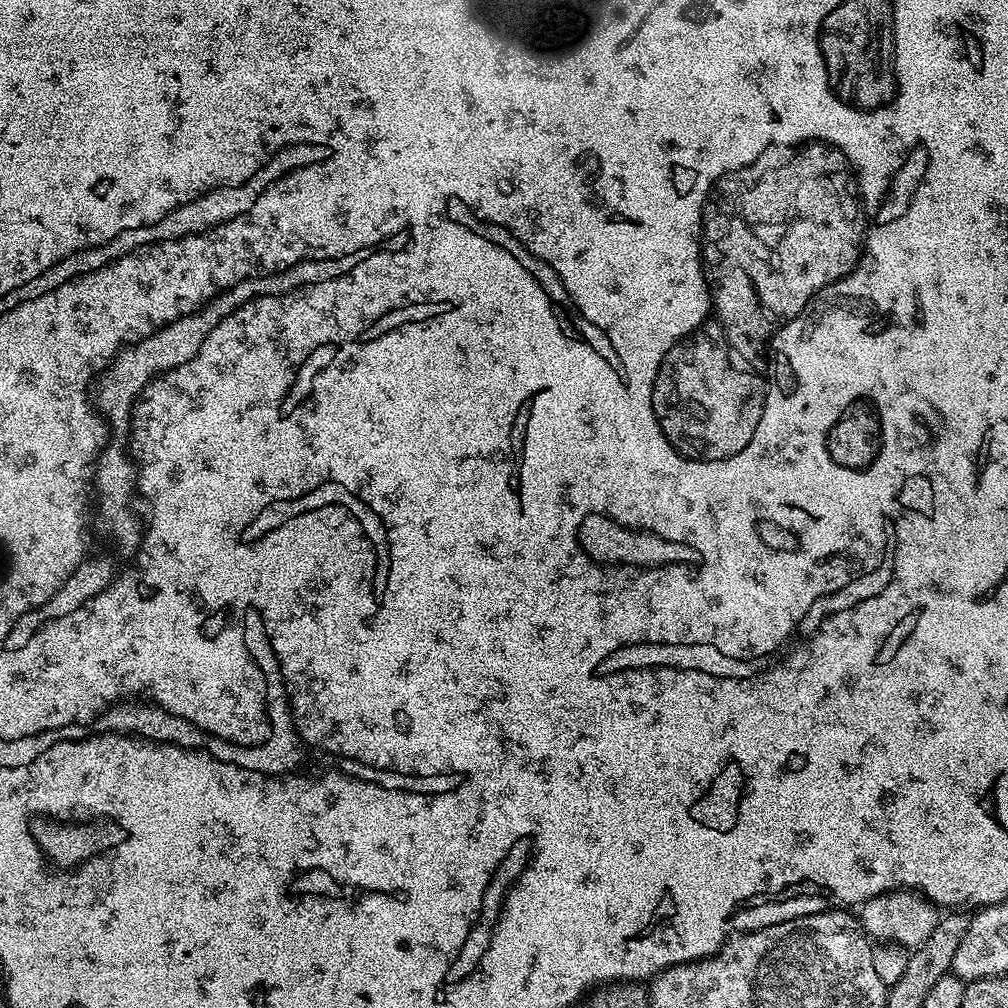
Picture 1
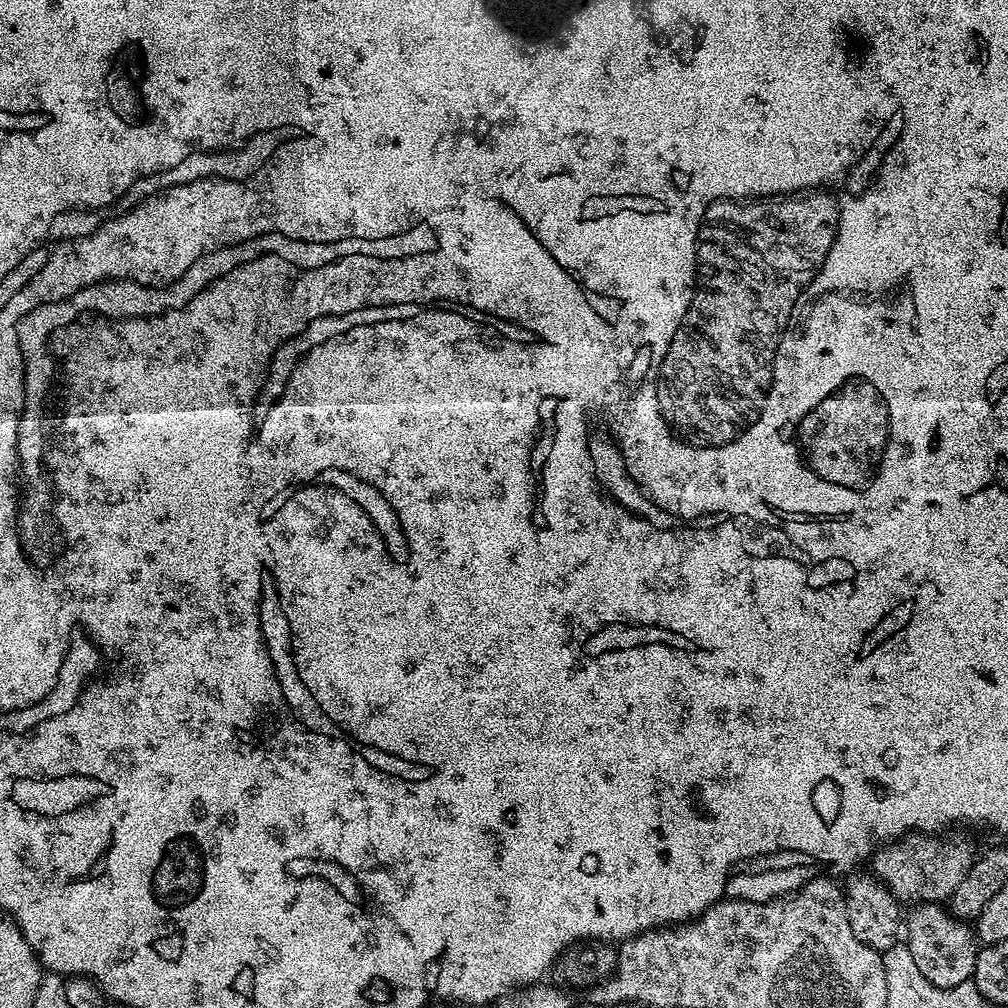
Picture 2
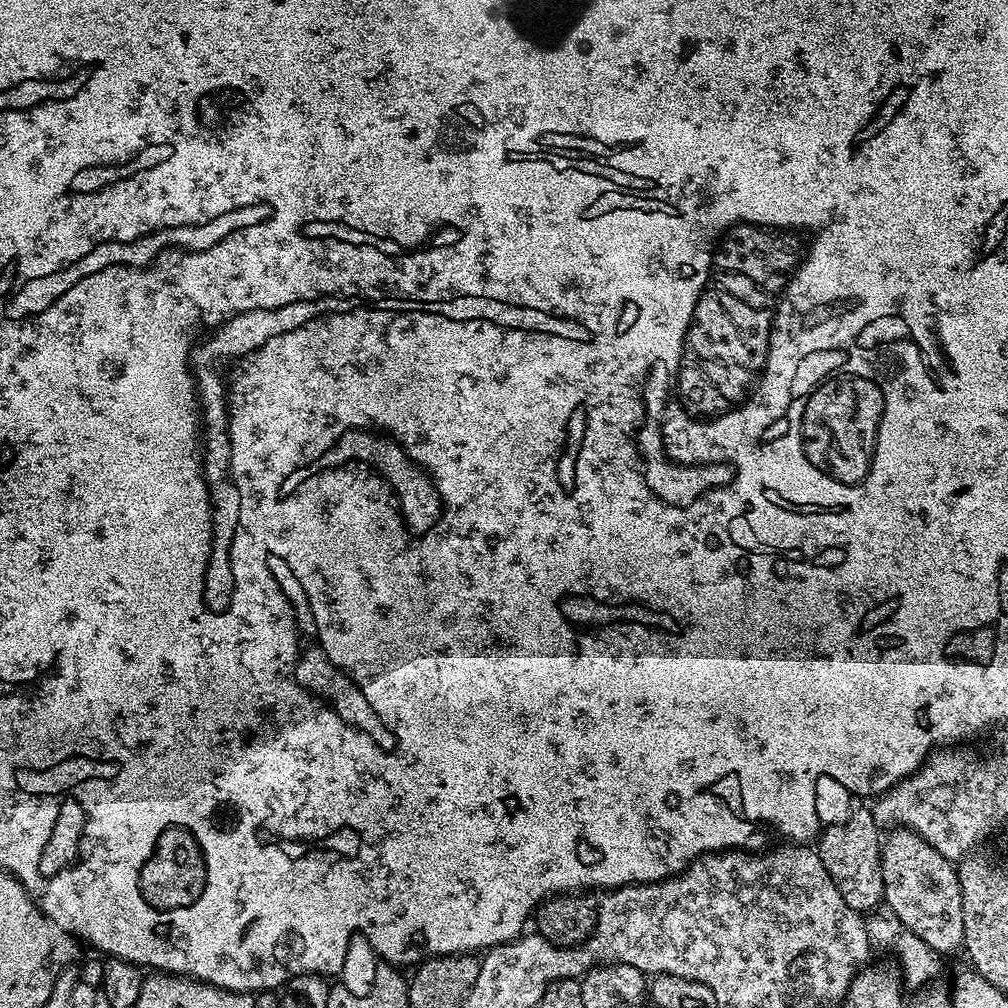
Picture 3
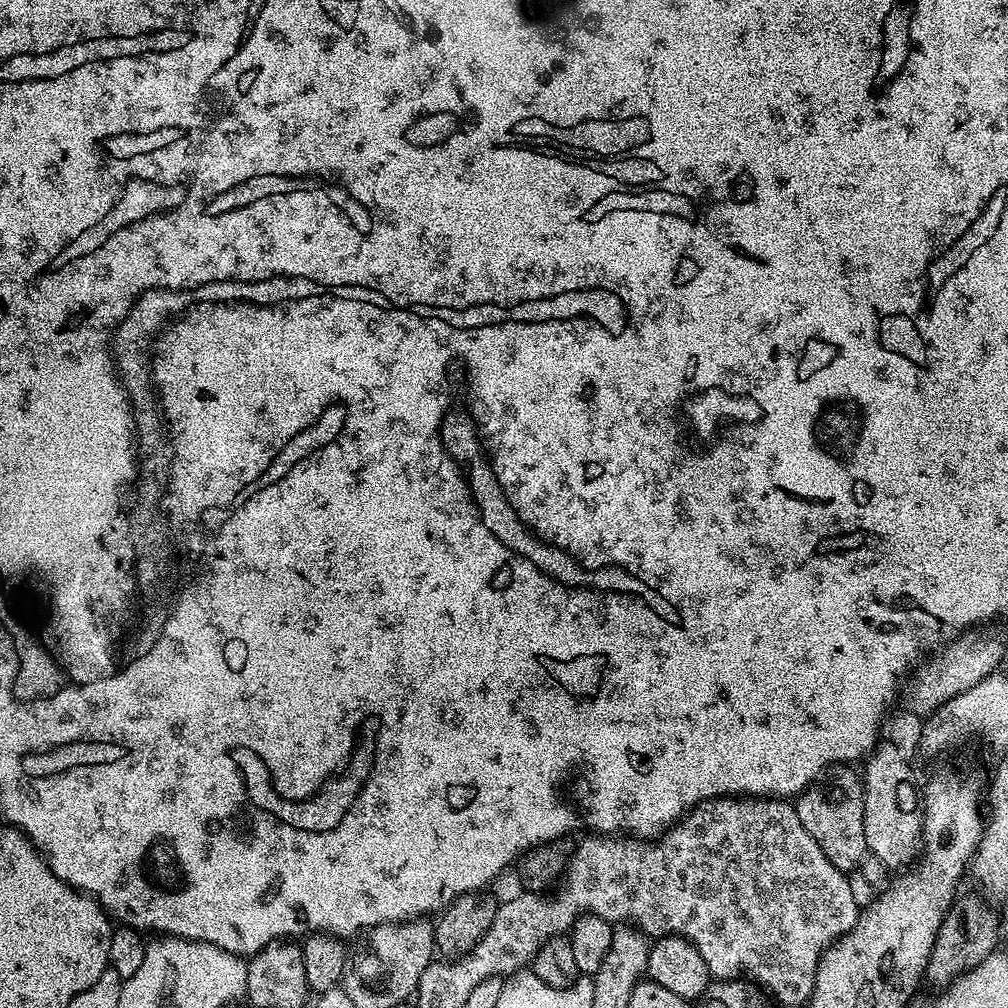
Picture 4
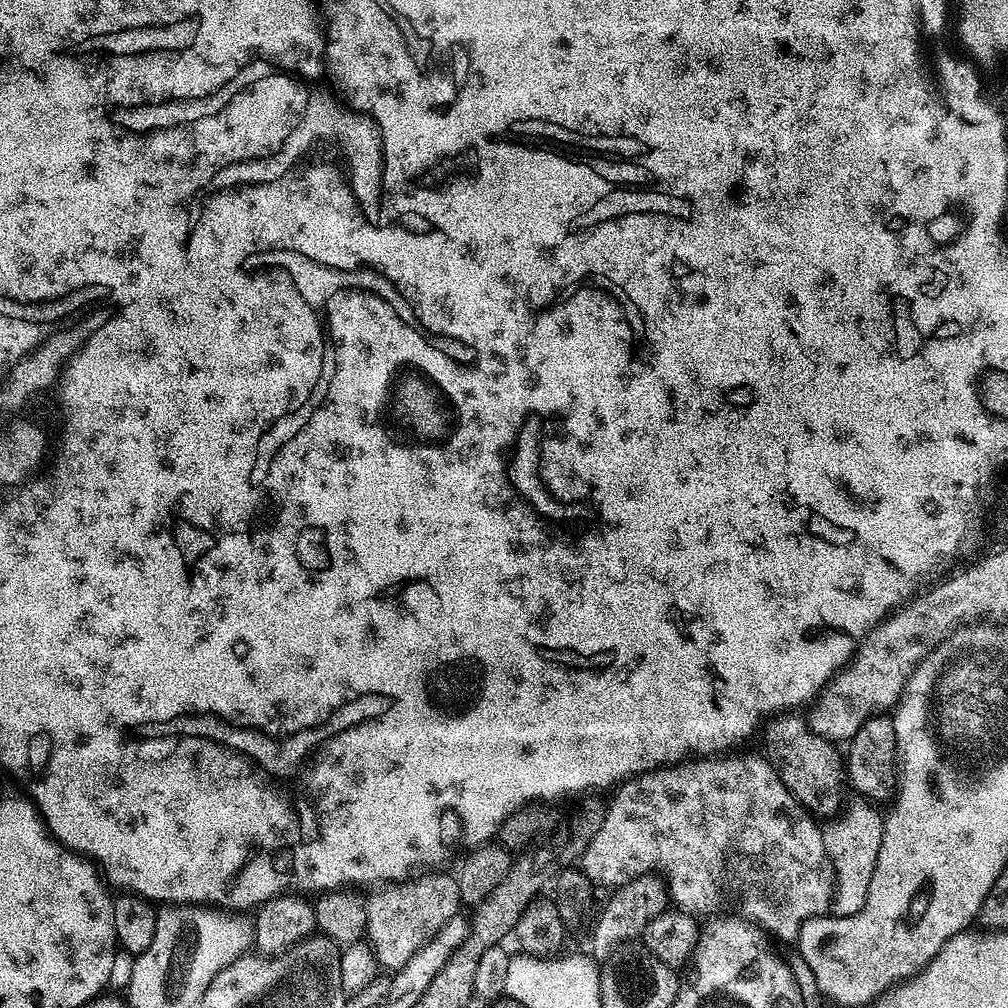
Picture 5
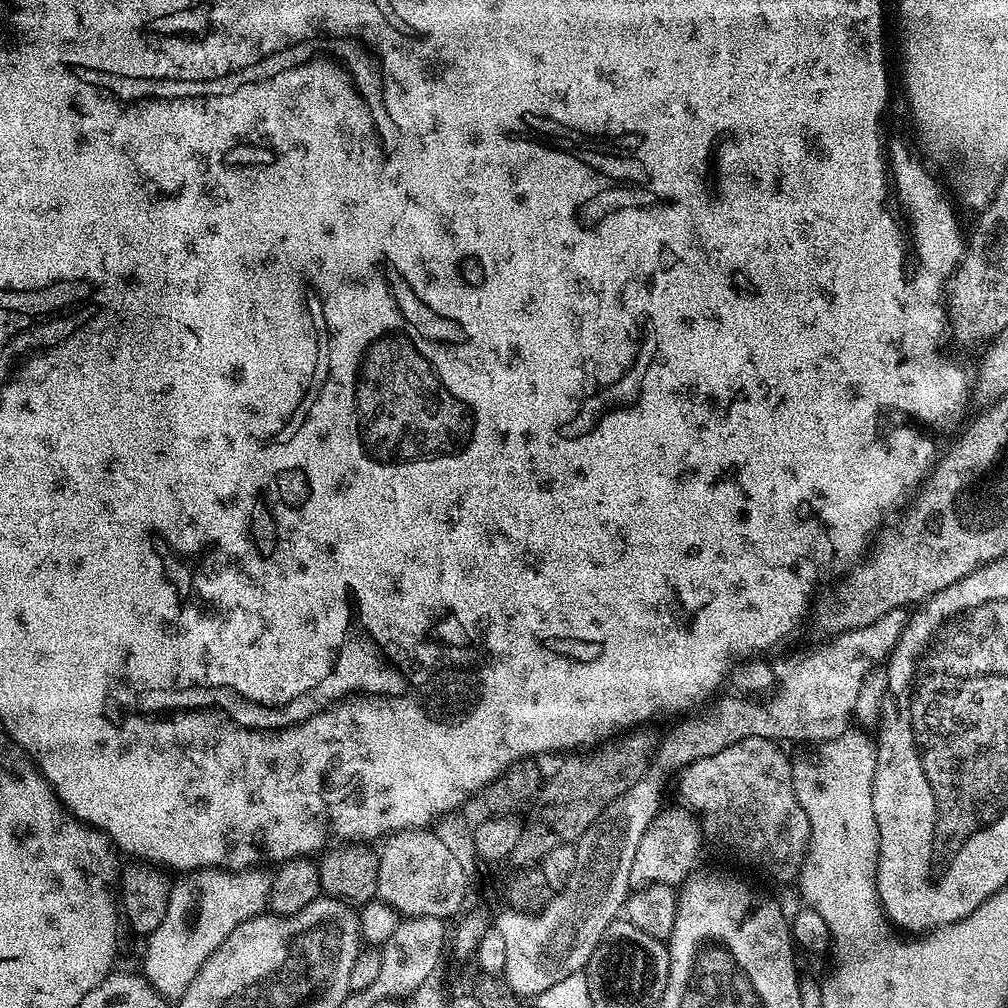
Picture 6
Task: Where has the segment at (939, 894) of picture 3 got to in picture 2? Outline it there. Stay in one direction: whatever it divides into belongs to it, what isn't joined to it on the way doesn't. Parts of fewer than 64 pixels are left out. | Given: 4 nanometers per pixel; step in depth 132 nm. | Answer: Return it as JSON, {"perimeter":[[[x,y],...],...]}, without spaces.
{"perimeter":[[[943,903],[917,904],[906,916],[906,947],[914,954],[914,966],[922,970],[926,982],[939,988],[953,988],[972,980],[978,937],[965,921],[957,920]]]}

